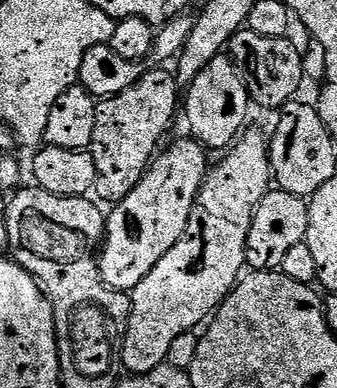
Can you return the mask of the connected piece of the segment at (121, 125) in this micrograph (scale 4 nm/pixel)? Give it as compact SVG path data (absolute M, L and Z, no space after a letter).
M146 71L135 86L123 90L123 94L108 97L100 105L97 113L97 138L96 147L101 147L101 156L96 157L97 175L99 177L100 191L105 191L113 199L113 202L126 200L135 190L135 186L145 176L145 170L149 167L158 151L157 143L165 136L165 131L169 128L169 123L173 120L173 115L179 112L179 88L178 77L169 72L149 72Z

